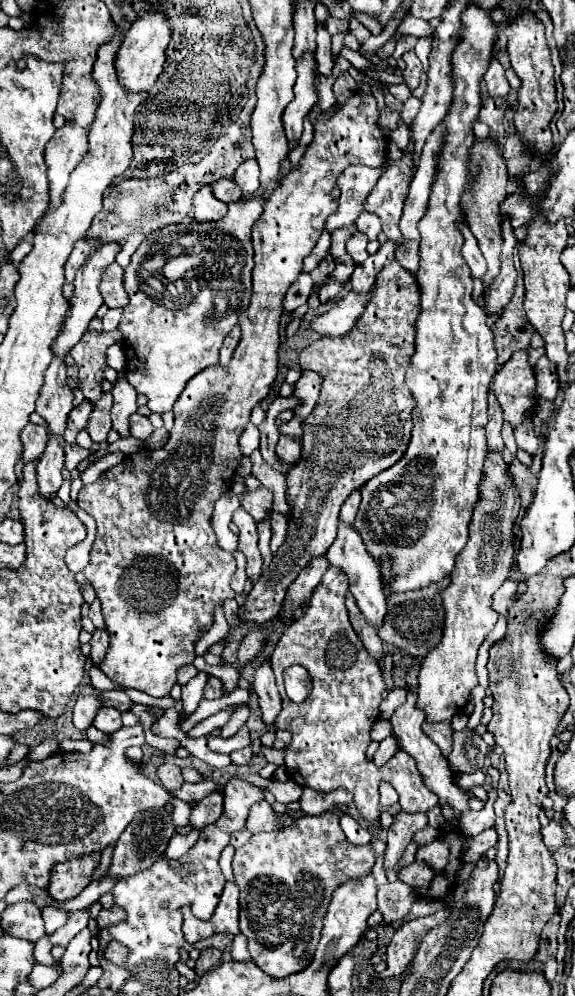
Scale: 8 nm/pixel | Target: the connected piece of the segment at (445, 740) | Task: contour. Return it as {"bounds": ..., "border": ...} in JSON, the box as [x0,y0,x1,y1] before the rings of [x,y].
{"bounds":[423,722,453,756],"border":[[[441,722],[441,724],[423,723],[423,731],[441,748],[443,756],[449,756],[451,748],[453,748],[453,728],[451,722]]]}

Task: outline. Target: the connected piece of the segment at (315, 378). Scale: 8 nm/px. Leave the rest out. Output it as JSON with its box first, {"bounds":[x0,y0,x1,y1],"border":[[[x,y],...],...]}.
{"bounds":[293,370,321,420],"border":[[[301,370],[301,378],[295,382],[295,392],[293,392],[293,396],[301,400],[301,404],[293,408],[293,414],[297,414],[303,420],[311,416],[313,408],[317,406],[319,392],[321,392],[321,374],[311,370]]]}

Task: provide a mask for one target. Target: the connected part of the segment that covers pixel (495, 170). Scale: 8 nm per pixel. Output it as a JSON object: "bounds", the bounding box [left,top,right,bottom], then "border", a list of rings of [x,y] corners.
{"bounds":[465,142,507,292],"border":[[[475,142],[471,148],[471,162],[469,162],[473,174],[473,182],[465,194],[465,218],[467,226],[473,232],[473,236],[479,242],[479,248],[487,260],[487,272],[483,276],[485,292],[495,282],[497,272],[501,270],[501,202],[507,198],[507,166],[505,160],[497,152],[497,142]]]}

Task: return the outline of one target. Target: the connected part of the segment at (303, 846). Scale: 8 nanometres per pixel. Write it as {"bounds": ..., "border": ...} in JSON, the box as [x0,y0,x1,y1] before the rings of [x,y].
{"bounds":[233,814,375,978],"border":[[[335,814],[301,816],[285,830],[271,834],[253,834],[245,846],[237,848],[233,858],[235,882],[241,892],[239,926],[249,940],[249,954],[253,962],[273,978],[285,978],[305,968],[305,964],[309,964],[317,948],[323,928],[323,918],[327,914],[327,906],[331,902],[333,890],[345,884],[347,880],[367,876],[373,864],[375,864],[375,856],[371,844],[355,846],[347,842],[339,826],[339,816]]]}

